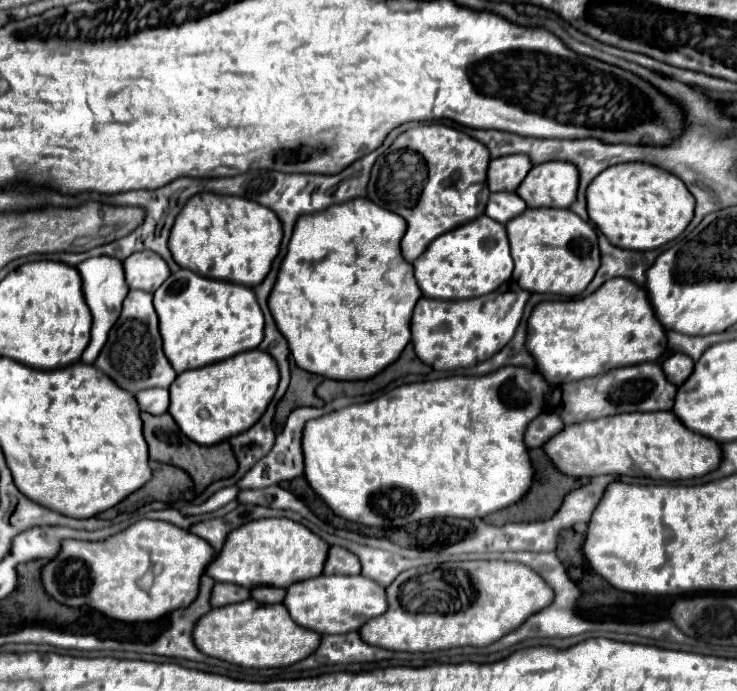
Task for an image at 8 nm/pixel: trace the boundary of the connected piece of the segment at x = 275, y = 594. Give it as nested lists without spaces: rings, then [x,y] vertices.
[[[258,586],[252,588],[252,600],[260,602],[260,604],[278,604],[284,598],[284,590],[282,588],[270,588],[270,586]]]

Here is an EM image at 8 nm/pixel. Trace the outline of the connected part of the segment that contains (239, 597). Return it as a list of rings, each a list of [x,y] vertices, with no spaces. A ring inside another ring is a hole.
[[[218,582],[212,588],[212,596],[210,596],[210,606],[218,608],[218,606],[226,606],[226,604],[234,604],[234,602],[244,602],[250,598],[250,590],[236,586],[236,584],[222,584]]]

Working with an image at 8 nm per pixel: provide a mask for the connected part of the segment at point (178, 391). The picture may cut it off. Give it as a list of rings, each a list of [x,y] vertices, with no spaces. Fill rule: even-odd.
[[[258,348],[240,352],[232,358],[180,372],[170,386],[168,412],[192,442],[212,446],[250,428],[270,404],[278,380],[278,368],[268,352]]]

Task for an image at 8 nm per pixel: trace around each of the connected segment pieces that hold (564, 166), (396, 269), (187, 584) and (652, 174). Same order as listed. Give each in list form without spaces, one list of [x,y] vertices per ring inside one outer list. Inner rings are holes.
[[[546,162],[534,166],[534,172],[526,176],[522,188],[518,188],[518,196],[532,208],[550,206],[550,208],[568,208],[576,200],[578,192],[578,170],[570,162]]]
[[[354,198],[354,200],[342,202],[342,204],[334,204],[322,212],[304,214],[296,220],[294,232],[292,232],[292,238],[288,244],[288,254],[282,260],[276,284],[268,298],[268,306],[278,324],[278,330],[282,332],[282,336],[286,336],[286,342],[290,346],[290,352],[292,352],[298,368],[312,372],[312,374],[326,376],[326,378],[334,378],[334,380],[368,380],[368,378],[376,376],[378,372],[382,372],[388,364],[392,364],[400,356],[404,346],[410,342],[410,320],[412,320],[414,304],[422,296],[422,292],[414,280],[412,264],[406,262],[400,254],[400,240],[402,240],[404,232],[406,232],[406,222],[402,220],[402,216],[398,216],[386,208],[380,208],[378,204],[374,204],[368,198]]]
[[[144,518],[128,526],[126,530],[100,542],[62,540],[60,552],[46,566],[42,566],[40,580],[44,592],[60,604],[88,606],[120,622],[146,622],[170,614],[174,608],[186,608],[186,604],[190,604],[190,600],[194,600],[194,596],[198,594],[198,580],[212,558],[214,558],[214,550],[210,550],[210,544],[206,544],[206,540],[174,524]],[[146,572],[152,572],[154,576],[154,582],[148,590],[138,586],[138,580]]]
[[[626,162],[606,168],[588,186],[586,200],[592,224],[610,240],[610,244],[626,250],[654,250],[664,246],[686,230],[694,214],[694,196],[688,192],[682,180],[678,180],[678,176],[670,174],[668,170],[644,162]]]

